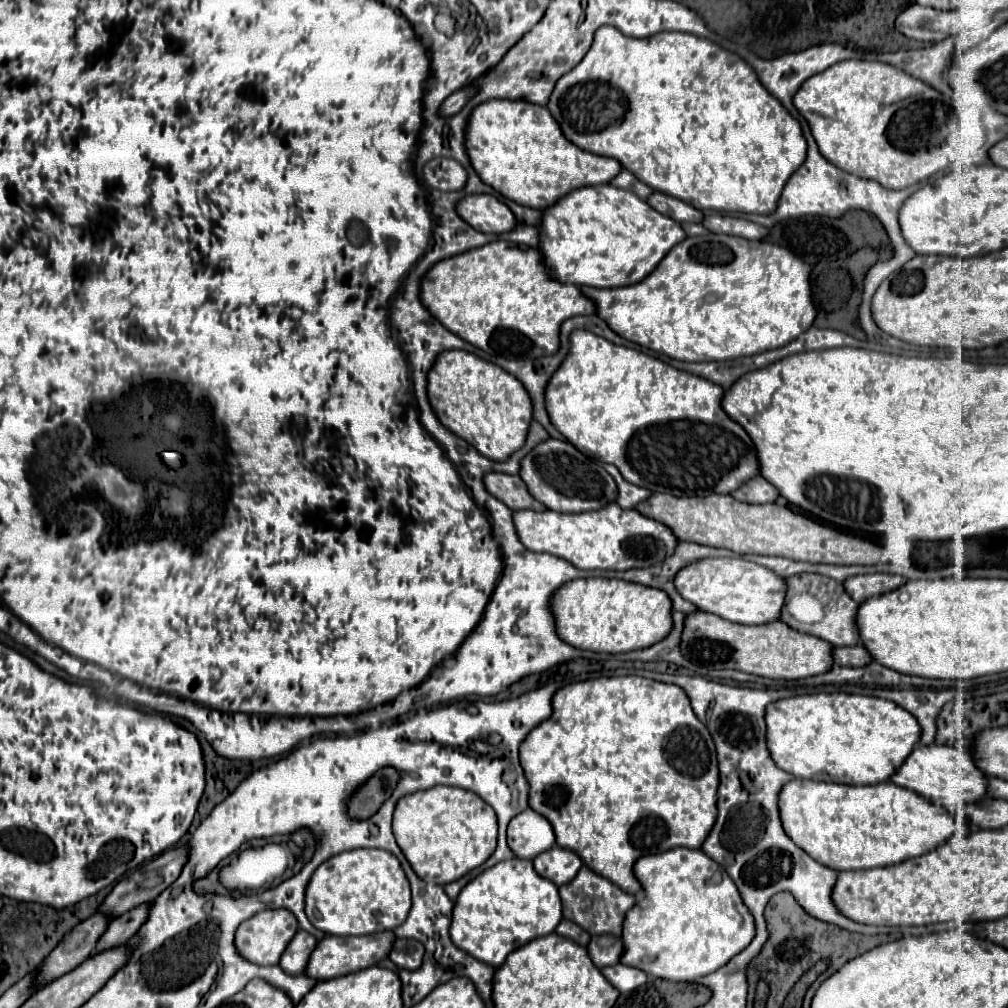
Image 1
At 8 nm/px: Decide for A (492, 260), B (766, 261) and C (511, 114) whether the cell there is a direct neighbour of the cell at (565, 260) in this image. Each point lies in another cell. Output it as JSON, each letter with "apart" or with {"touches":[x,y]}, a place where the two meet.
{"A":{"touches":[550,271]},"B":{"touches":[639,280]},"C":{"touches":[574,190]}}

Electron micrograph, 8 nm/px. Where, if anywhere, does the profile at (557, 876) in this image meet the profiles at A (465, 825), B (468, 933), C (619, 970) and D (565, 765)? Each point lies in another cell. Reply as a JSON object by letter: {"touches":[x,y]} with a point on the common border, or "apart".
{"A":"apart","B":{"touches":[542,876]},"C":"apart","D":{"touches":[571,851]}}

